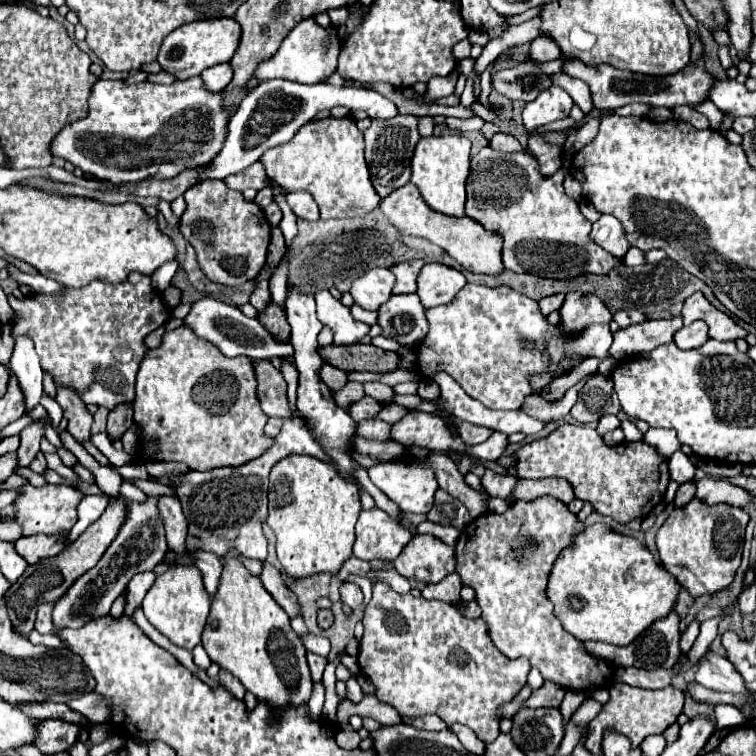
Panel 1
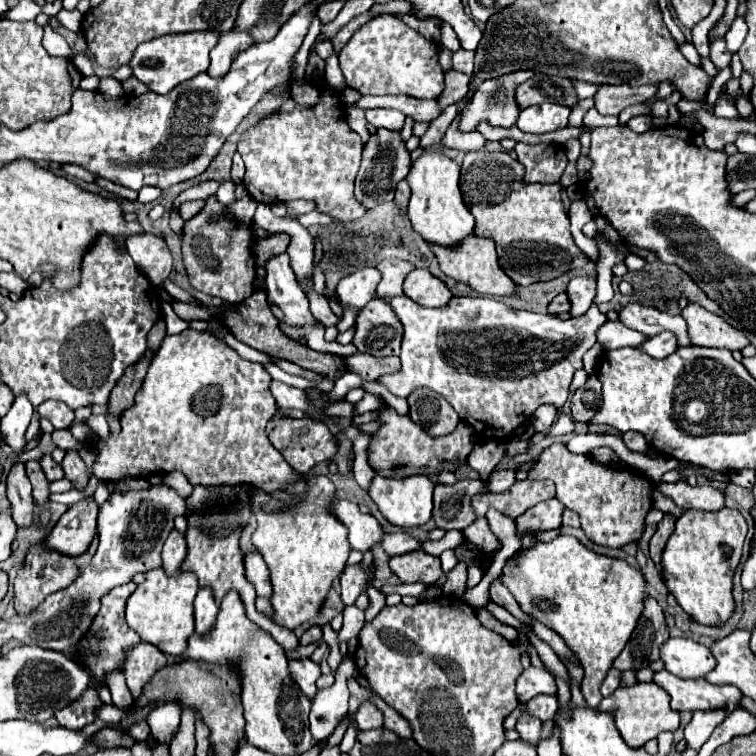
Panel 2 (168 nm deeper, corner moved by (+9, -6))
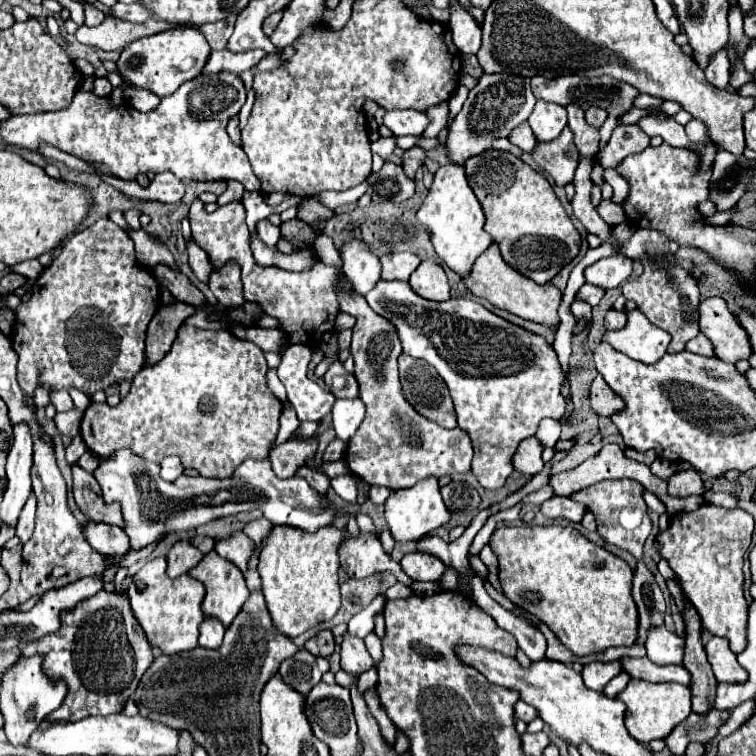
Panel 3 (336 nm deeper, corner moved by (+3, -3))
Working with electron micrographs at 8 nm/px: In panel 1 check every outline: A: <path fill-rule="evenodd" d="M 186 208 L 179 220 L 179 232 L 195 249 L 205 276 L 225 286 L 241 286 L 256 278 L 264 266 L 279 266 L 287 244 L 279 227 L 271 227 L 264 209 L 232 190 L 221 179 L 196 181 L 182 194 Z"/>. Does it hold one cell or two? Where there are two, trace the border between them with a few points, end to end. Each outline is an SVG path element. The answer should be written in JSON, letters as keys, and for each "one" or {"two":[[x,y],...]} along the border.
{"A":{"two":[[272,227],[266,247],[265,263],[267,265]]}}

